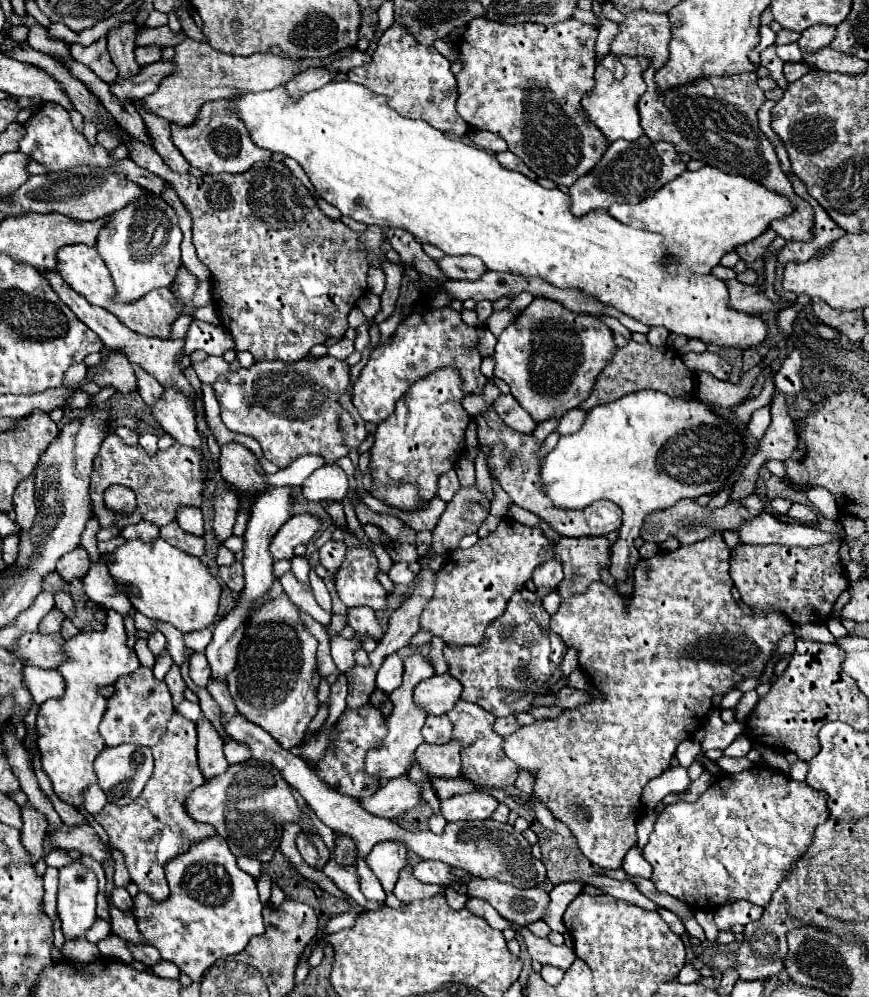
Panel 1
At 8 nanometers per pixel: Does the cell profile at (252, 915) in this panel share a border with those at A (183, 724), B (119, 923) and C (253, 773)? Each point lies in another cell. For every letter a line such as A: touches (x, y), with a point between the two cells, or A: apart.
A: touches (165, 874)
B: touches (137, 926)
C: touches (227, 844)

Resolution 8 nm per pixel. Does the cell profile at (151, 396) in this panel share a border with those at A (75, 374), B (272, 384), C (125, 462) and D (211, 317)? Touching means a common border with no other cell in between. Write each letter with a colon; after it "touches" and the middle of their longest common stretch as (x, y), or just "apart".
A: apart
B: apart
C: apart
D: apart

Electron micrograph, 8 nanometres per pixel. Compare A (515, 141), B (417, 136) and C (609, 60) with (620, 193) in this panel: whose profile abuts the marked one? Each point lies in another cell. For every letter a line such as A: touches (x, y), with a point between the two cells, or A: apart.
A: touches (593, 168)
B: touches (586, 213)
C: touches (626, 139)

